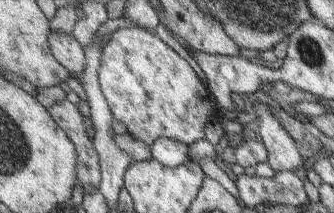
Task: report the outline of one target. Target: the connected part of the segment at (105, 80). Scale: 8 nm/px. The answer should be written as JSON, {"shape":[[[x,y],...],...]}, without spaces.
{"shape":[[[134,26],[106,35],[99,55],[97,83],[112,117],[125,125],[126,134],[147,146],[159,137],[187,146],[204,139],[207,109],[213,109],[209,93],[193,69],[151,31]]]}

